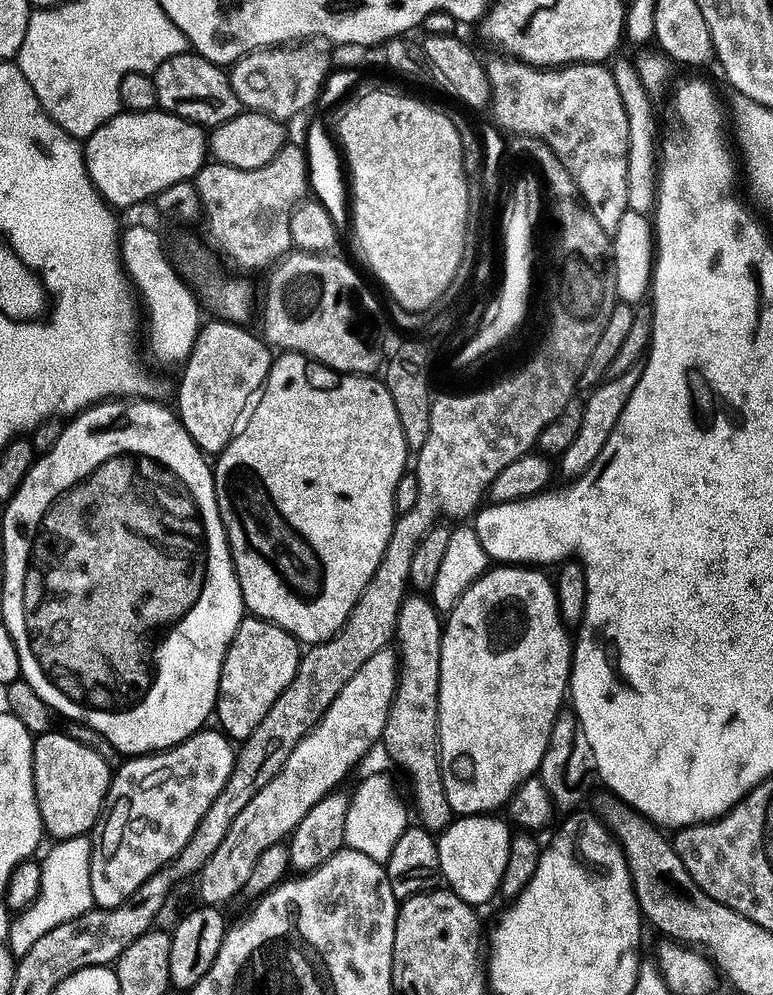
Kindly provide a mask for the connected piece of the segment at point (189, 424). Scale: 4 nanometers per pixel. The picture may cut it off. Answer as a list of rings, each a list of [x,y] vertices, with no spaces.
[[[219,318],[211,322],[201,327],[192,355],[183,365],[184,377],[180,380],[180,397],[175,407],[180,423],[201,452],[209,458],[219,458],[237,436],[254,397],[268,383],[274,352],[257,333],[256,337],[247,332],[247,327]]]

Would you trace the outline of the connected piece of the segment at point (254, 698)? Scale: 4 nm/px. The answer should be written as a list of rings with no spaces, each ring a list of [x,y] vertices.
[[[246,618],[228,647],[218,705],[219,727],[225,736],[236,742],[249,740],[262,726],[266,714],[282,698],[282,694],[294,682],[300,669],[302,645],[296,637],[282,630],[277,624],[265,620]]]

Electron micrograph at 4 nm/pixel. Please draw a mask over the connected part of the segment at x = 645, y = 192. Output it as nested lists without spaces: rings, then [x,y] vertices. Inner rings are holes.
[[[628,64],[615,65],[614,75],[618,82],[618,94],[626,106],[630,118],[630,142],[628,143],[628,185],[630,186],[631,211],[651,217],[658,195],[658,140],[656,144],[656,116],[652,113],[652,100],[648,88],[643,84],[641,73]]]

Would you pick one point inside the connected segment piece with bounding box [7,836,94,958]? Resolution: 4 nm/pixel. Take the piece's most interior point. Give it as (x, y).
(66, 894)

